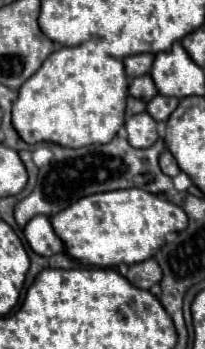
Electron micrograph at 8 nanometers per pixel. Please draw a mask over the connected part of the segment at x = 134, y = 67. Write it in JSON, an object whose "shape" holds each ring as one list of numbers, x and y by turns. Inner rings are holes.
{"shape":[[140,53,140,55,124,57,128,79,134,79,134,77,140,77,140,75,150,73,152,63,154,63,154,55,152,53]]}

